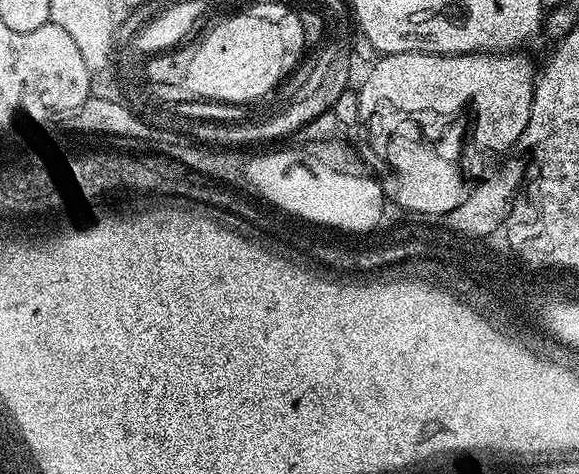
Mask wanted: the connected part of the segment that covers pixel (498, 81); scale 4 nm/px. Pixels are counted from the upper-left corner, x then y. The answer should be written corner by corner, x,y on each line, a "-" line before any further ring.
409,51
382,55
371,66
366,79
357,88
360,111
370,111
378,99
390,99
398,107
438,107
438,111
454,111
464,95
476,95
476,85
492,83
504,93
512,93
520,101
534,95
536,67
526,53
475,53
473,55
429,55
423,51

